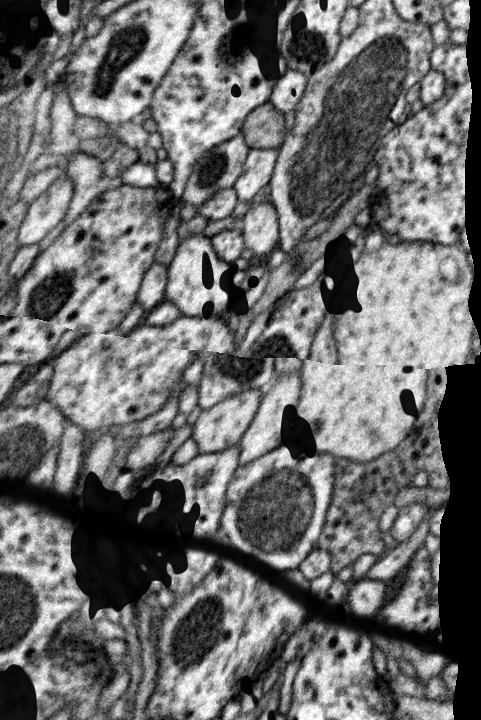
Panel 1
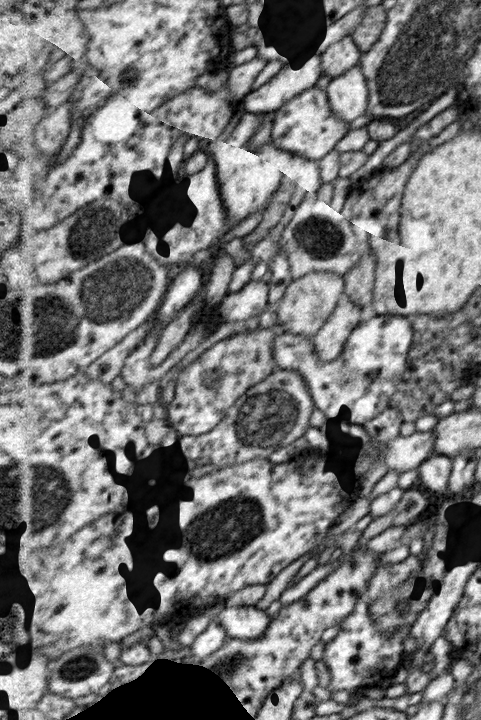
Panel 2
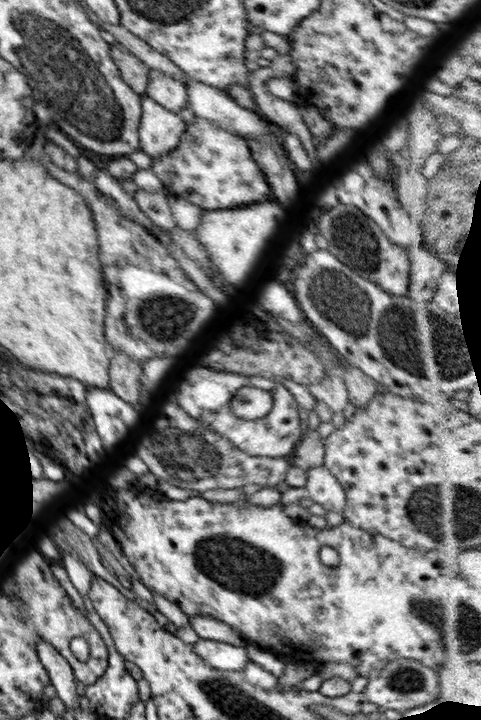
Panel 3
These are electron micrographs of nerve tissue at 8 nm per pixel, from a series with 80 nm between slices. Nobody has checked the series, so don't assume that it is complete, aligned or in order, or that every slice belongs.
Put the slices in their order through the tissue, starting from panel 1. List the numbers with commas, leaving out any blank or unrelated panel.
1, 2, 3

